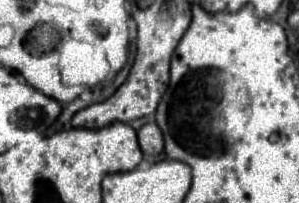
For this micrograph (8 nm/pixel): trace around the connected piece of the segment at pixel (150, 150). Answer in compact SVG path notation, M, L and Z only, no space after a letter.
M146 123L138 131L138 143L144 155L160 155L164 151L164 141L162 141L162 131L158 129L156 123Z

